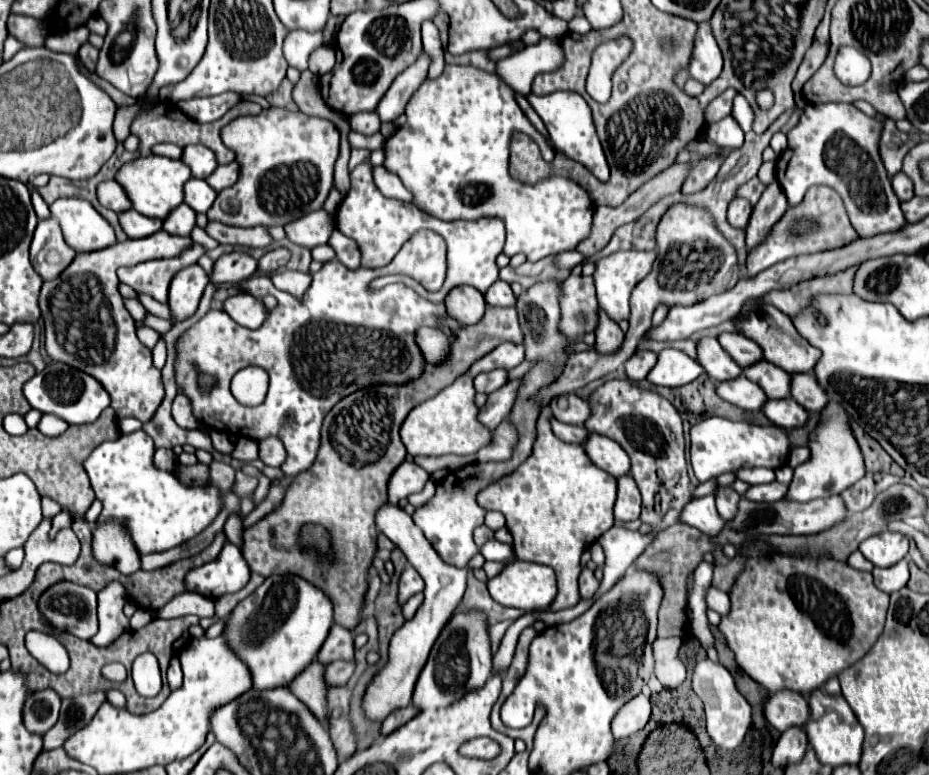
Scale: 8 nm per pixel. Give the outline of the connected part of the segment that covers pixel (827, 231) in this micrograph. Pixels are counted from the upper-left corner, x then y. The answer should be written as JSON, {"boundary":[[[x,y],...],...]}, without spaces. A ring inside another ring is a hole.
{"boundary":[[[813,186],[807,190],[803,202],[795,208],[789,208],[785,212],[785,216],[777,222],[777,226],[773,226],[769,238],[757,246],[755,250],[749,252],[747,256],[747,278],[755,278],[759,272],[767,270],[769,266],[781,262],[781,260],[787,260],[791,256],[801,256],[801,254],[815,254],[815,252],[825,252],[825,250],[833,250],[833,248],[841,248],[853,240],[857,240],[859,234],[853,230],[847,214],[845,214],[845,208],[843,208],[843,202],[841,202],[841,196],[829,188],[829,186]],[[793,222],[807,222],[811,226],[811,232],[807,234],[793,234],[791,232],[791,226]]]}

